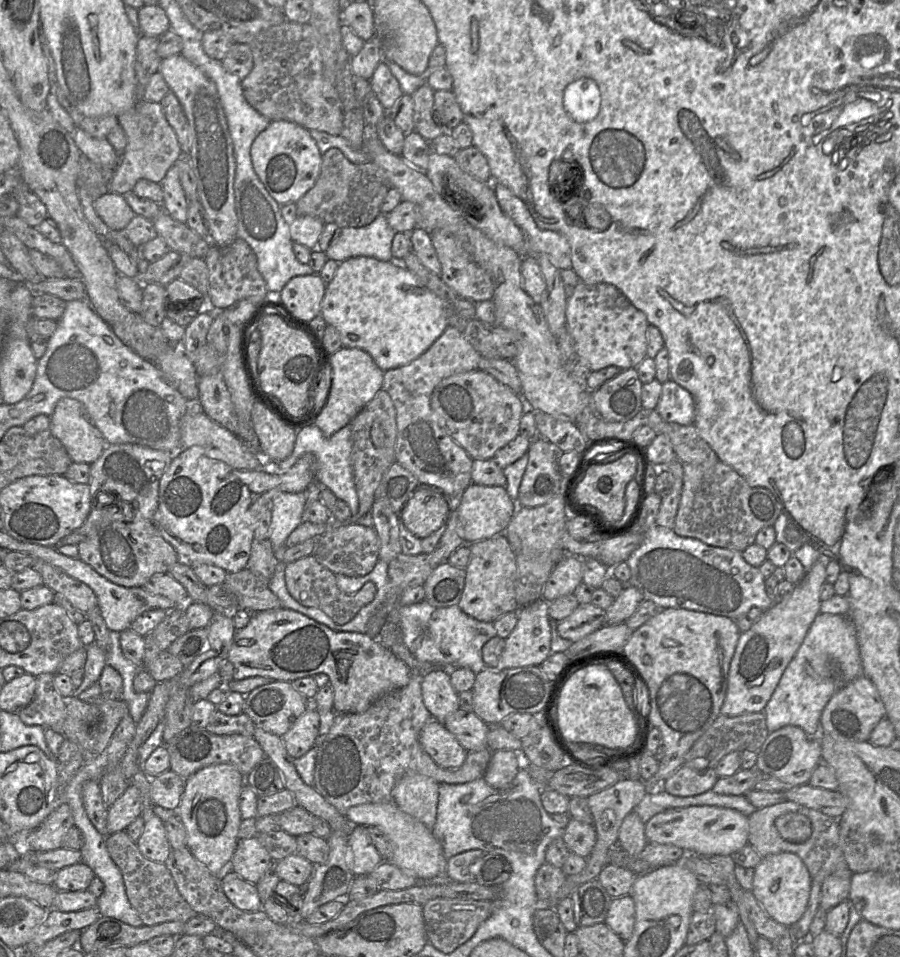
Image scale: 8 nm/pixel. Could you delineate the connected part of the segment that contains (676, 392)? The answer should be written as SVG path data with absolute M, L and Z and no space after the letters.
M673 380L662 384L657 413L666 422L694 425L695 401L691 393Z

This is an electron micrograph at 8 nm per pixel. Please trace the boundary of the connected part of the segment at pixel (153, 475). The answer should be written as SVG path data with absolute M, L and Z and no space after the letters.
M108 444L100 457L90 465L91 510L86 521L62 538L56 546L78 545L97 525L107 525L111 522L129 523L140 519L153 521L158 507L160 479L173 458L174 454L171 452L136 444Z

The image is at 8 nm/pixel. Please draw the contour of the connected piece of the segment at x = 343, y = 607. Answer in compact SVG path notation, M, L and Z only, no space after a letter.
M313 554L285 565L285 583L289 594L305 607L325 612L336 624L348 623L358 611L370 603L375 596L374 583L367 582L355 594L345 594L337 586L336 575L324 567Z

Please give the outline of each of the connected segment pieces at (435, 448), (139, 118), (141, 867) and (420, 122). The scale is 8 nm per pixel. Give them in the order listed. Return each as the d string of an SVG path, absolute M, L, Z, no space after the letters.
M448 326L418 358L384 372L382 389L390 395L396 409L396 462L410 471L420 485L435 485L453 500L472 483L474 459L438 425L431 409L431 396L443 379L478 369L481 358L456 328Z
M139 98L131 109L118 115L117 119L126 134L127 145L115 168L108 191L124 195L133 191L140 179L160 183L168 169L183 155L176 133L168 123L160 103Z
M126 830L108 835L105 842L112 860L122 873L128 900L143 925L152 926L173 921L186 923L196 915L196 912L179 893L166 865L144 857Z
M426 82L412 95L414 130L431 142L451 129L438 124L433 118L434 90Z

